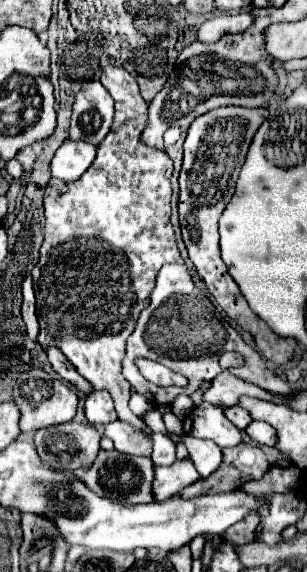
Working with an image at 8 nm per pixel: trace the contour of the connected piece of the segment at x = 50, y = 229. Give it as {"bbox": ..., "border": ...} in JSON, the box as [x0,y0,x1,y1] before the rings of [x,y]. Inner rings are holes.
{"bbox":[33,66,183,432],"border":[[[109,66],[109,68],[103,70],[101,84],[105,86],[105,90],[115,100],[115,120],[113,120],[113,126],[111,126],[109,134],[105,136],[105,140],[97,146],[97,158],[95,158],[95,162],[81,176],[81,180],[77,180],[77,182],[61,182],[61,180],[51,178],[51,182],[45,188],[45,216],[47,216],[45,230],[43,230],[45,232],[45,242],[41,246],[41,260],[35,266],[35,270],[33,270],[33,288],[35,288],[35,296],[37,296],[37,312],[39,312],[39,324],[41,324],[39,344],[43,348],[49,348],[49,346],[61,348],[61,352],[69,358],[69,362],[77,368],[77,372],[83,378],[87,378],[93,384],[95,390],[107,390],[113,396],[119,420],[127,420],[127,422],[131,422],[131,424],[135,424],[135,426],[139,426],[139,428],[143,428],[147,432],[147,426],[143,424],[143,420],[139,416],[135,416],[127,408],[131,384],[127,384],[127,380],[121,374],[121,360],[125,356],[125,340],[133,332],[135,320],[139,318],[139,312],[149,304],[149,296],[151,296],[151,290],[155,288],[155,276],[157,276],[157,272],[167,262],[183,262],[183,258],[179,254],[179,248],[177,248],[177,242],[175,242],[173,226],[169,222],[169,216],[171,216],[171,206],[169,206],[169,200],[171,200],[171,182],[169,182],[169,178],[171,178],[171,172],[173,172],[173,162],[171,162],[171,158],[165,152],[155,152],[153,148],[147,148],[145,144],[139,144],[139,136],[141,136],[143,128],[147,126],[147,106],[149,104],[139,96],[135,78],[127,70],[123,70],[123,68]]]}

